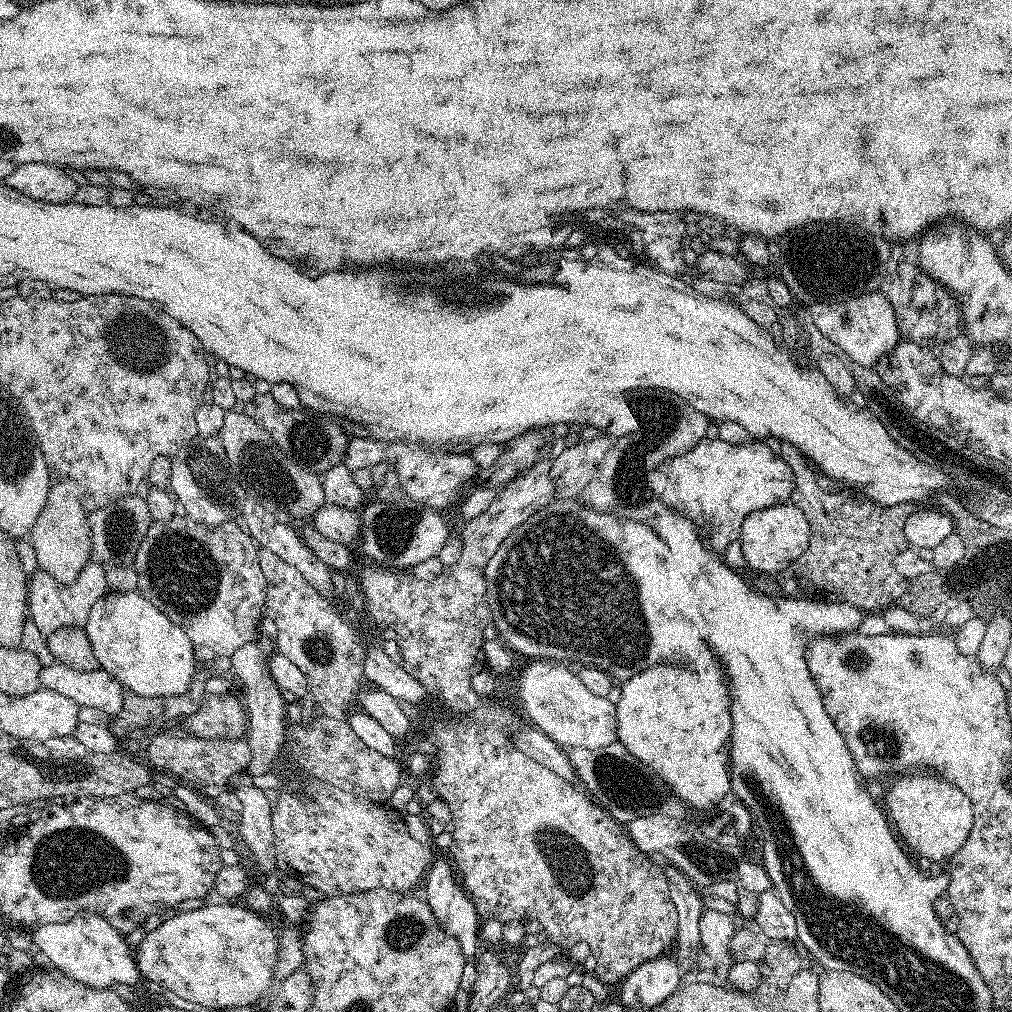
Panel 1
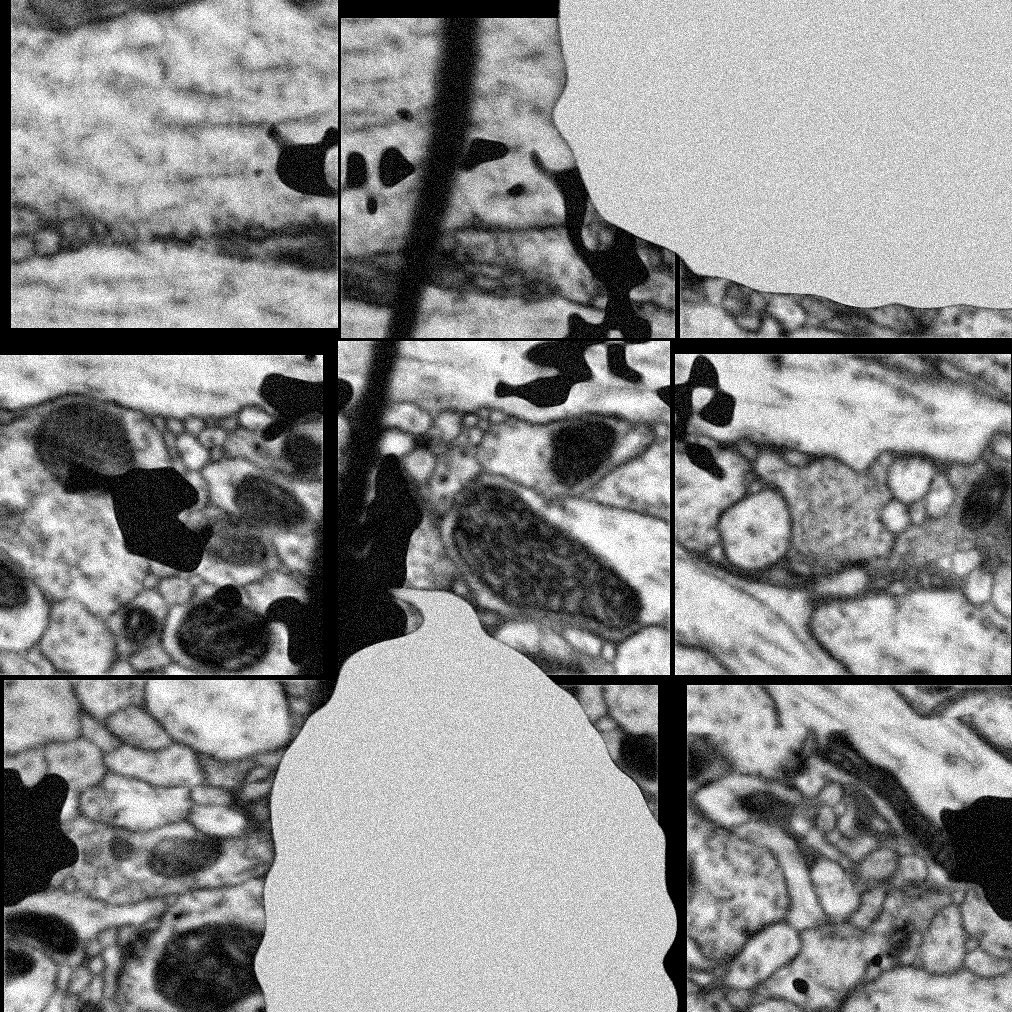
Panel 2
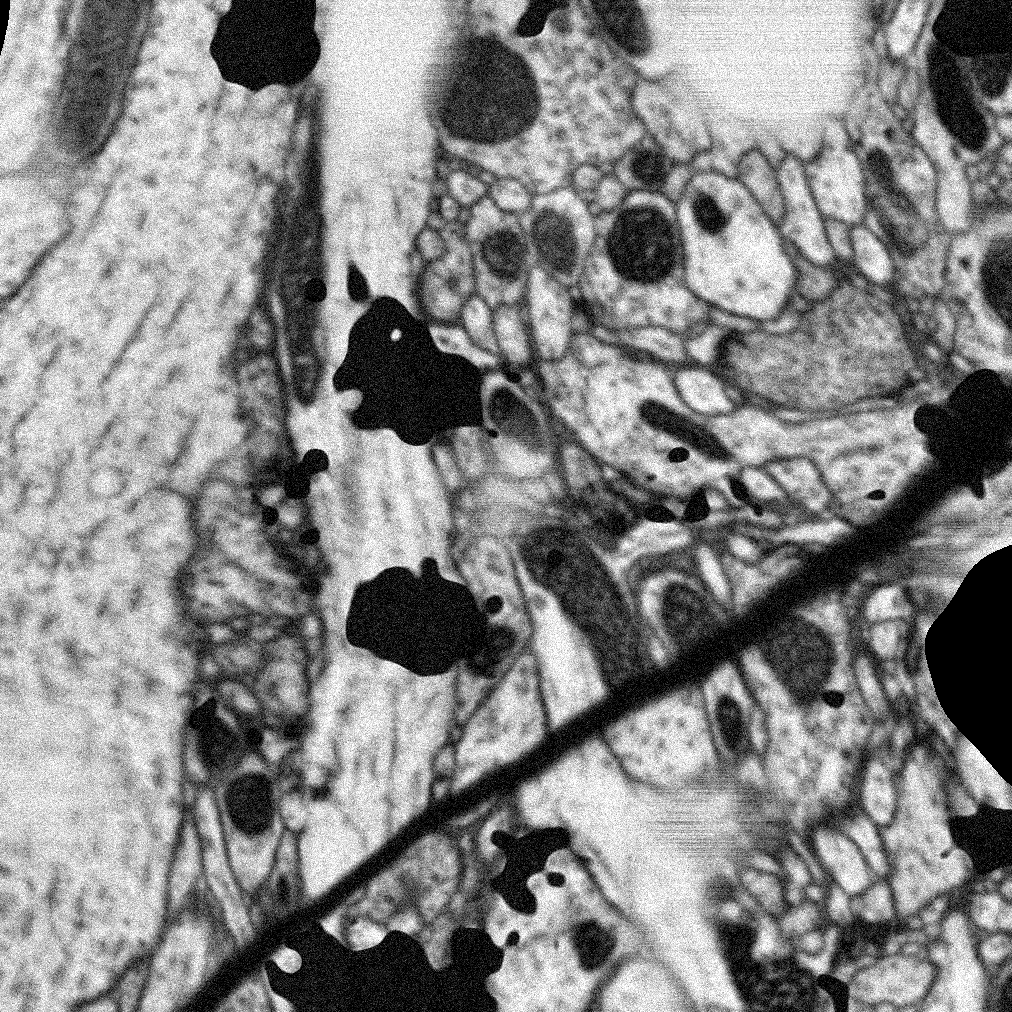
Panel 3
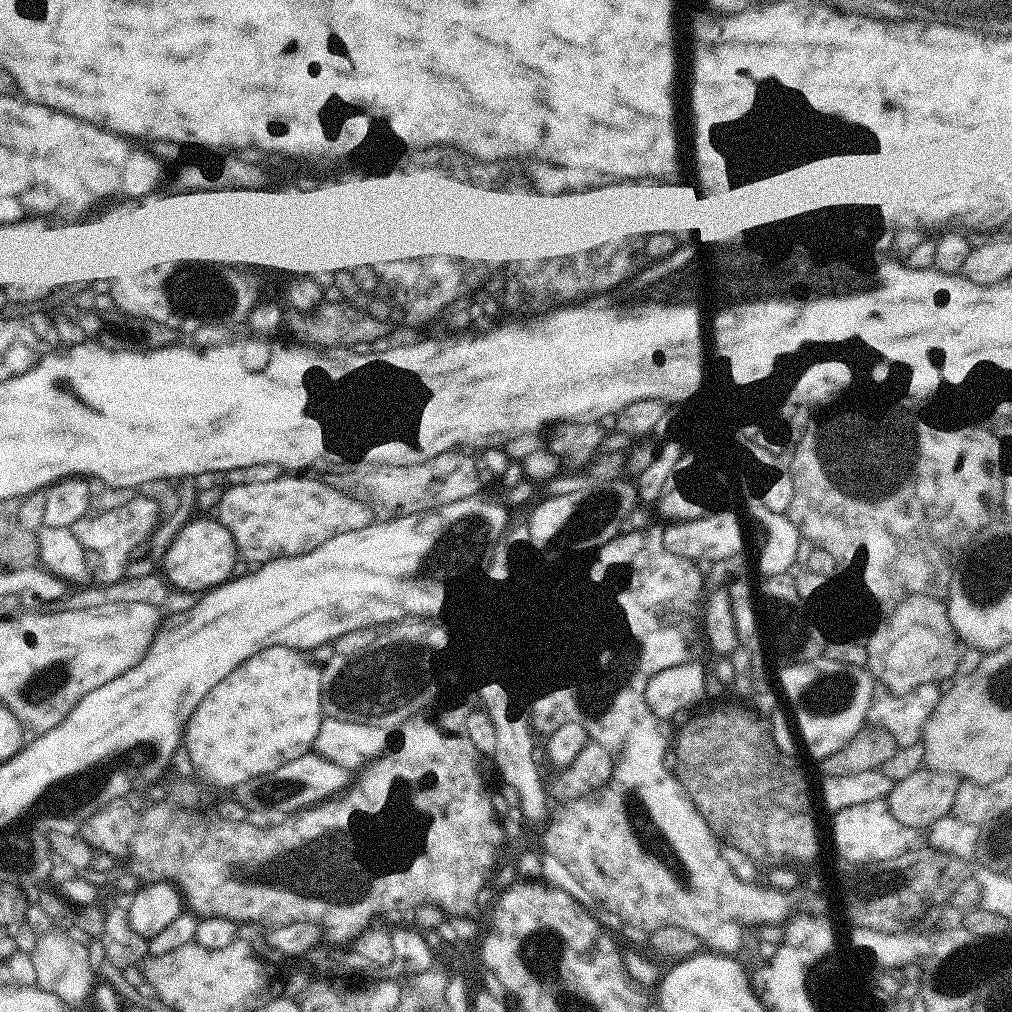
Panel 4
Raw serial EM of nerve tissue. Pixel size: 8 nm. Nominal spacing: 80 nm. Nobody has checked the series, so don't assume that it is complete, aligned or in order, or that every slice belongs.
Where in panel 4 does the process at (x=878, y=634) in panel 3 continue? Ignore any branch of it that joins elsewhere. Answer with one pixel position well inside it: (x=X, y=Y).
(x=375, y=944)

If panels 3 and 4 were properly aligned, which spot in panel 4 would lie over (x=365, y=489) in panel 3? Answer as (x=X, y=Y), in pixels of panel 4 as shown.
(x=517, y=370)

